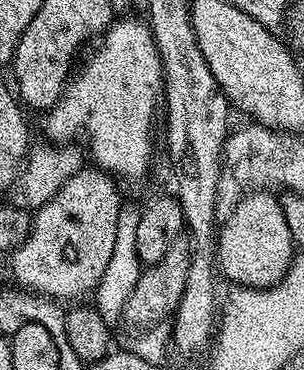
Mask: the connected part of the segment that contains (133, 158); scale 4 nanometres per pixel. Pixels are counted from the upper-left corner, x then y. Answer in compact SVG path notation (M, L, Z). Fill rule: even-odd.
M146 20L140 21L119 21L107 26L106 33L102 34L101 40L98 42L99 50L91 57L91 62L83 69L83 74L79 78L76 76L63 90L63 96L59 101L52 105L47 117L47 137L46 140L51 143L75 143L78 142L78 137L87 136L91 140L91 153L89 149L89 157L91 157L96 166L102 169L104 173L110 173L116 178L122 179L124 182L135 181L138 177L143 177L147 173L147 168L151 165L151 124L155 121L155 108L160 108L161 98L163 94L163 63L159 58L159 51L155 46L155 39L151 34L150 24Z

